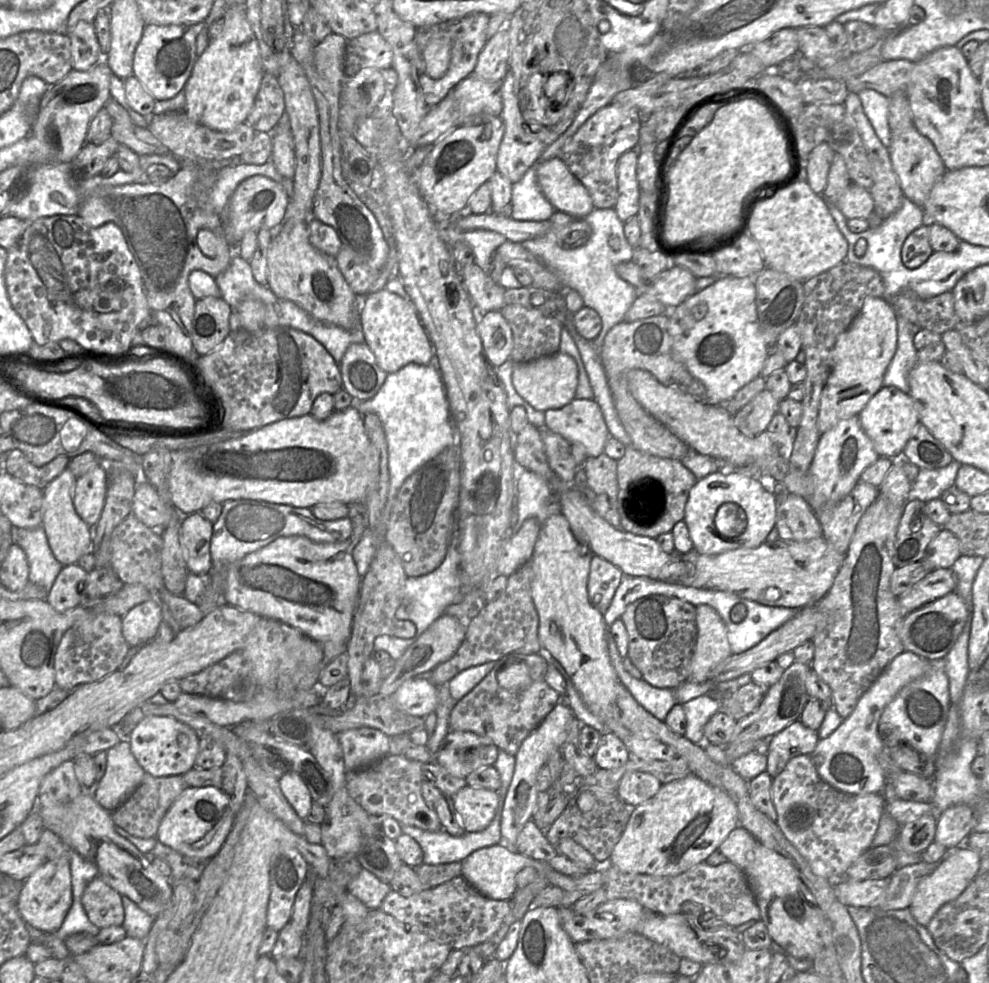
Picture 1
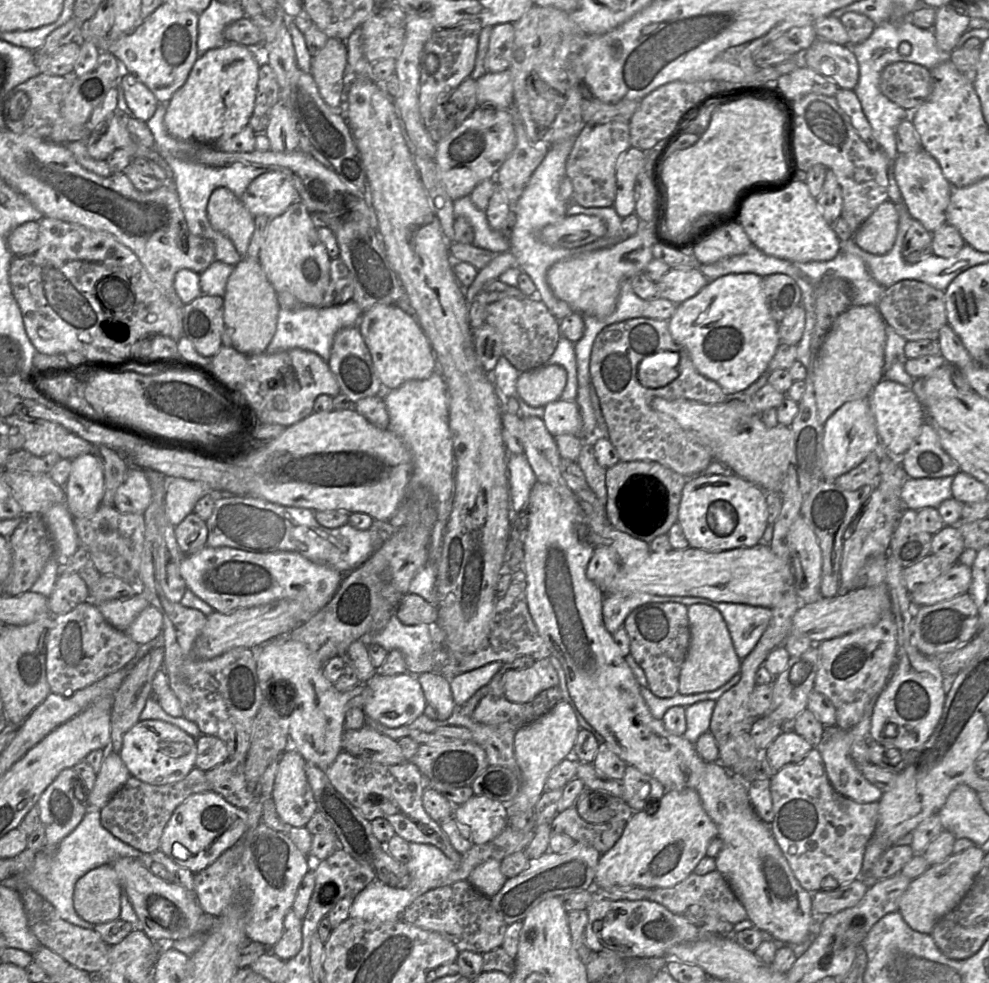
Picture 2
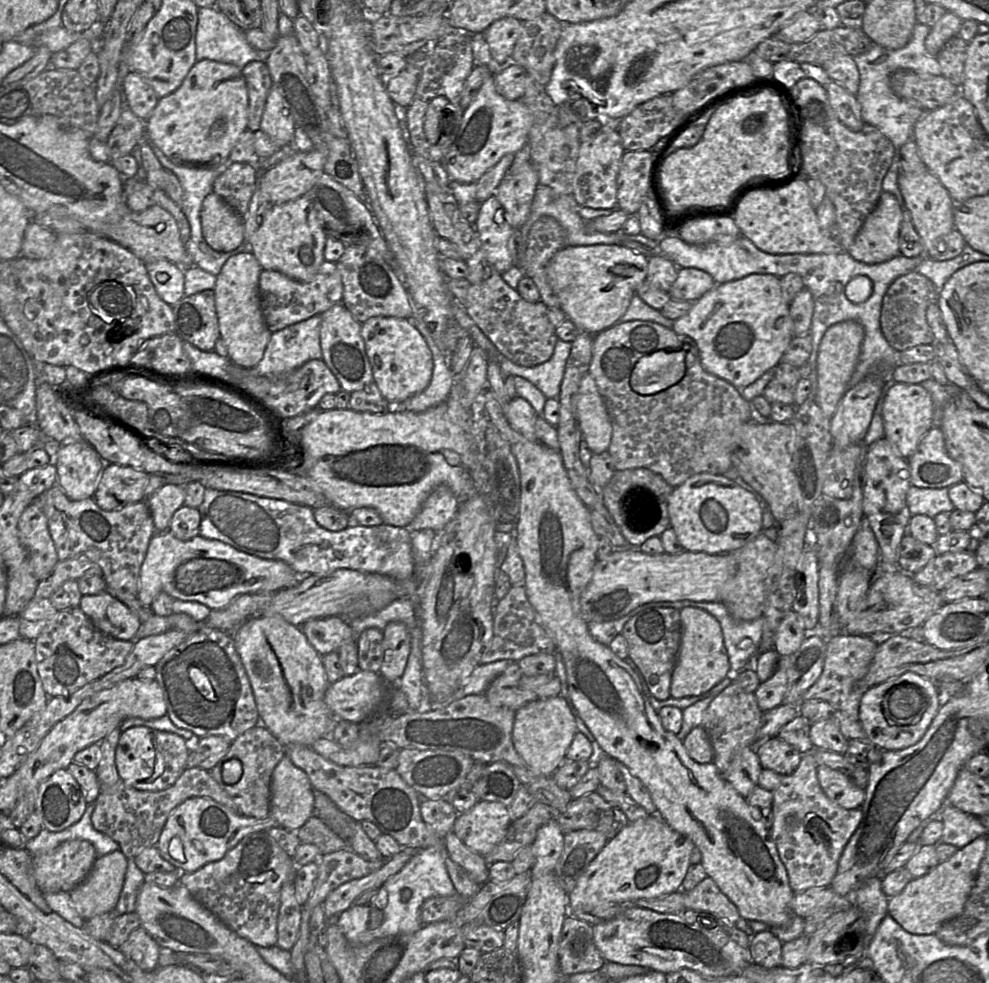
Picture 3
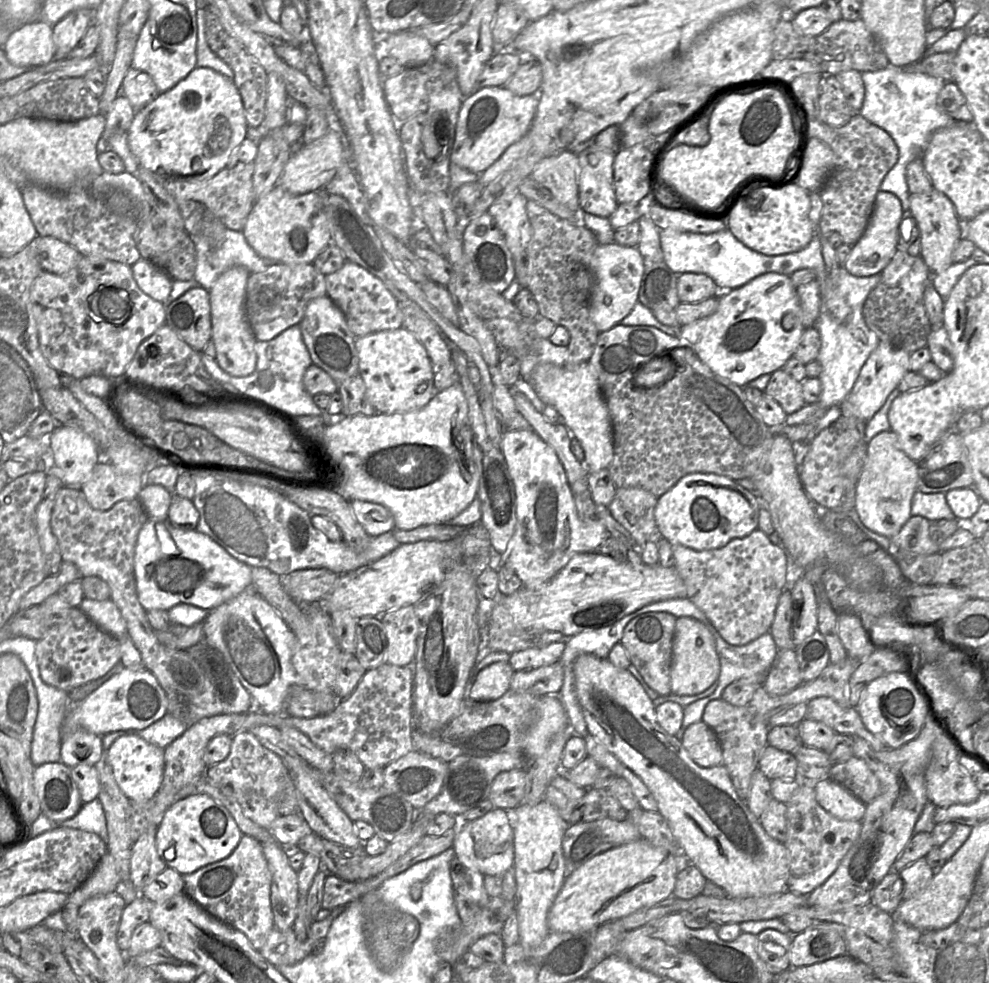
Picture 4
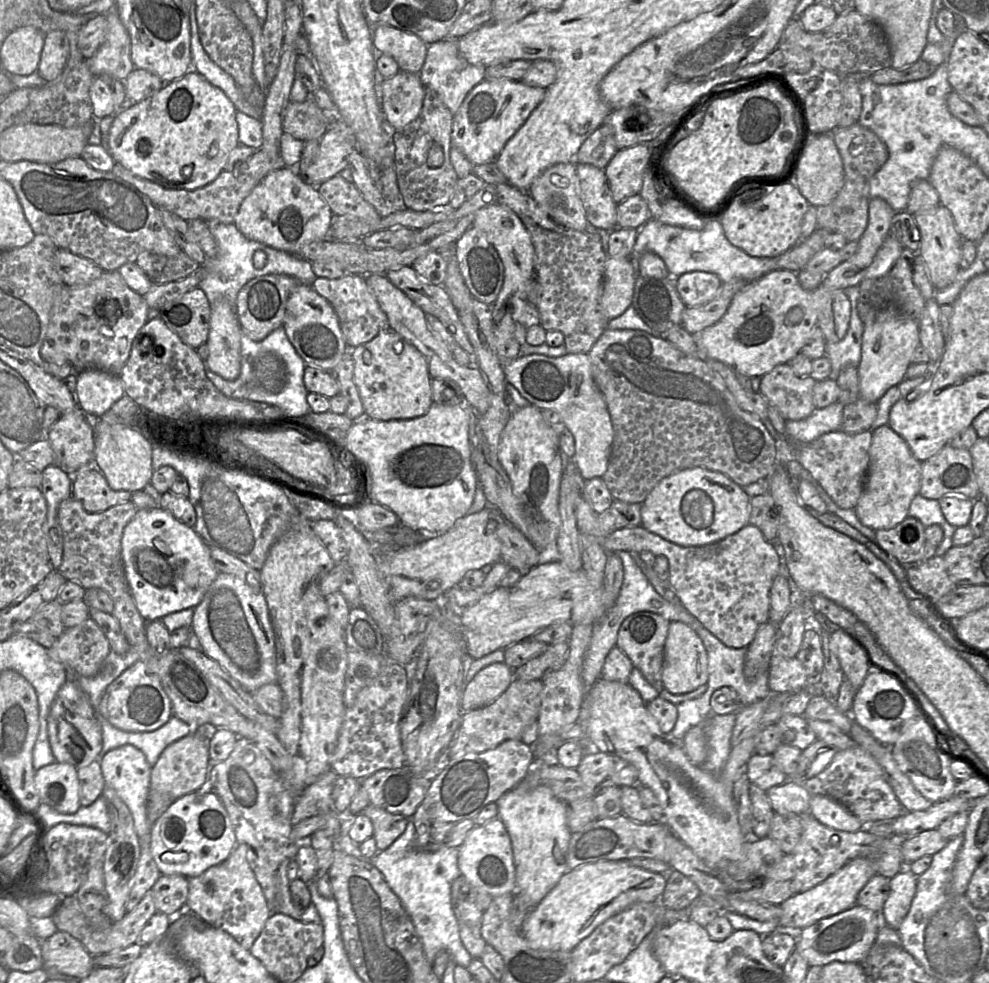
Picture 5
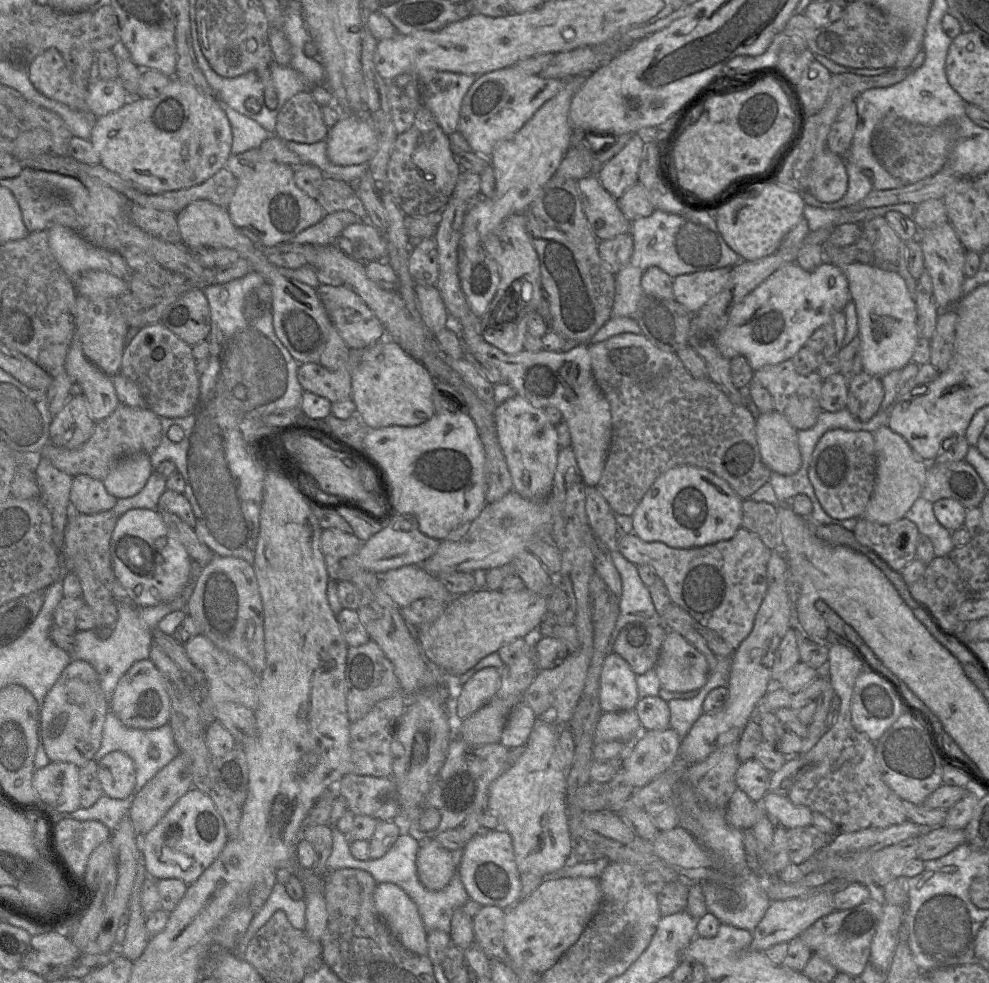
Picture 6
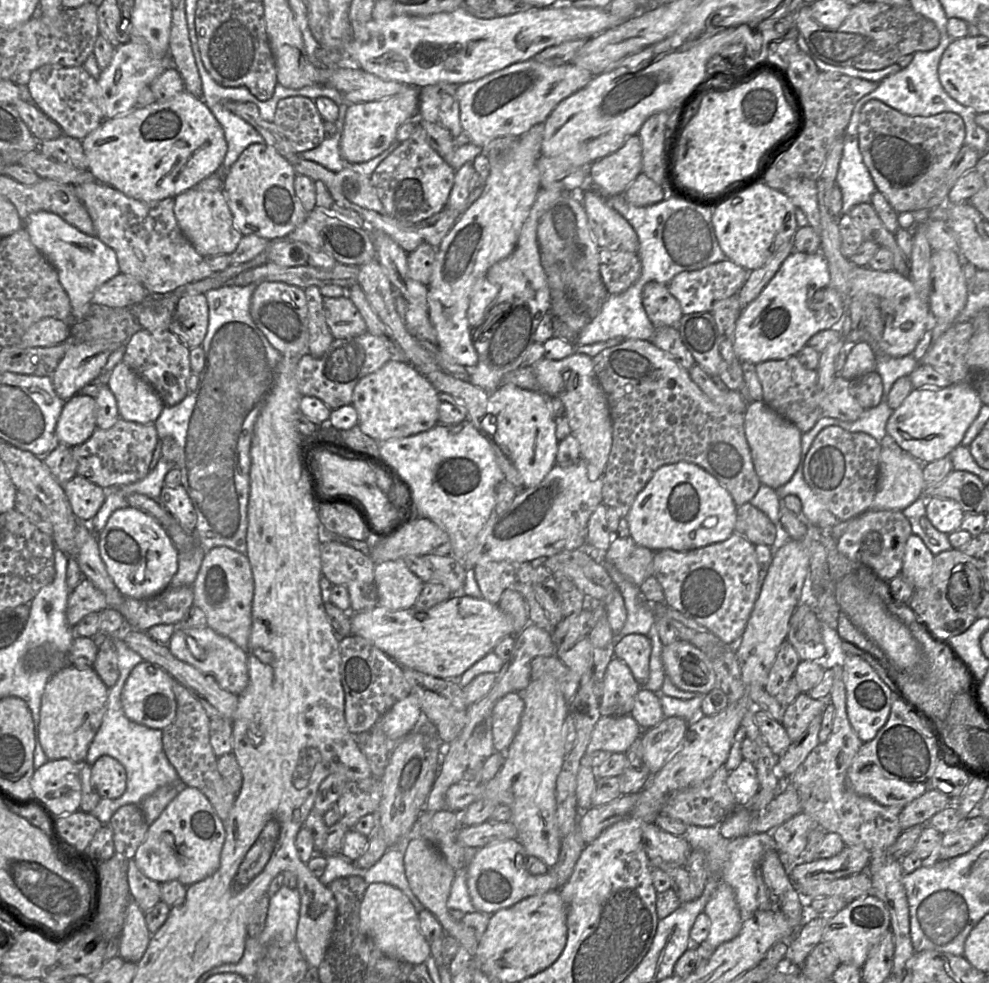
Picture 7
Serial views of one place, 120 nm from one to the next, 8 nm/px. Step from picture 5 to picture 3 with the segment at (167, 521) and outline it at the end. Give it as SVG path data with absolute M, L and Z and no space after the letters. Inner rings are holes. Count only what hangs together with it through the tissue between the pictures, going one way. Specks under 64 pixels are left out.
M168 529L156 532L150 540L140 569L137 597L150 608L156 596L166 592L175 600L195 601L218 610L242 594L276 593L296 585L299 579L300 575L284 561L262 559L200 534L183 541Z

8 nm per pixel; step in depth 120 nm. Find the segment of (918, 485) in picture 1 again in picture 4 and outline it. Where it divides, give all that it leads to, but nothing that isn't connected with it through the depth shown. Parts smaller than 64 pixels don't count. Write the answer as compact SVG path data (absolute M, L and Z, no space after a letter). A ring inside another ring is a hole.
M916 491L912 498L911 515L922 516L931 523L942 519L956 519L946 501L946 493L923 493Z

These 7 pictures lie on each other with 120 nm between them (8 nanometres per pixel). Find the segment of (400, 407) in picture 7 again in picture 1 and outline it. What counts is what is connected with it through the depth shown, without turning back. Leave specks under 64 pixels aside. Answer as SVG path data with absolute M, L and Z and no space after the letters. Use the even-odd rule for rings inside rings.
M383 288L367 295L359 316L359 324L379 367L387 374L409 363L428 365L434 356L431 345L414 304Z

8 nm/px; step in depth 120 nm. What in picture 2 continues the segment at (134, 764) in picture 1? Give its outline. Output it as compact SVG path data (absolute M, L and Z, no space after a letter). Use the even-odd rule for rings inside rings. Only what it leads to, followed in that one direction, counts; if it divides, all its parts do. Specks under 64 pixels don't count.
M108 751L97 773L93 789L87 794L89 808L101 809L131 777L119 753Z

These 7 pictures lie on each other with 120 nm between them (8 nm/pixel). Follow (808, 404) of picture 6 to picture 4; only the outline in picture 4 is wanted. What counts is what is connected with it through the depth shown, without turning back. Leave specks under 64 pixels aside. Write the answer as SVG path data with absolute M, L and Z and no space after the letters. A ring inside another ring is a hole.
M783 368L770 374L763 393L776 401L787 415L798 411L805 405L802 381L795 380Z

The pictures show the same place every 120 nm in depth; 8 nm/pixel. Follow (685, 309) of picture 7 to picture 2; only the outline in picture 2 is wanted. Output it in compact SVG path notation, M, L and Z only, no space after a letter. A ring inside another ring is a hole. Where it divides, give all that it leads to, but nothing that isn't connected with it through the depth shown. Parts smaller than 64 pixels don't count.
M671 268L656 284L658 297L680 304L696 295L709 279L698 269Z

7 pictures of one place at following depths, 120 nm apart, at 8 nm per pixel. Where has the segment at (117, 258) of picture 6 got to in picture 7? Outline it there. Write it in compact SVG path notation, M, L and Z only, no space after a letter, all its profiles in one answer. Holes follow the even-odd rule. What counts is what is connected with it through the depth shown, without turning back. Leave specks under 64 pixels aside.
M39 211L23 221L33 245L57 270L59 282L69 296L72 323L84 319L91 306L95 291L105 282L120 274L117 255L96 236L89 236L67 223L57 214Z

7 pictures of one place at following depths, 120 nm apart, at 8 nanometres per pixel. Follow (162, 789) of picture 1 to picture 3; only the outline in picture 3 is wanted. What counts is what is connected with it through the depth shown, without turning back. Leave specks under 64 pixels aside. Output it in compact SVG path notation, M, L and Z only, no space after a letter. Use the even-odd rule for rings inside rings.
M187 767L173 785L157 792L134 789L125 785L121 779L113 786L102 788L95 801L92 824L97 831L117 842L119 850L127 859L134 858L143 849L156 845L169 814L191 797L210 798L238 812L234 801L212 779L207 770Z

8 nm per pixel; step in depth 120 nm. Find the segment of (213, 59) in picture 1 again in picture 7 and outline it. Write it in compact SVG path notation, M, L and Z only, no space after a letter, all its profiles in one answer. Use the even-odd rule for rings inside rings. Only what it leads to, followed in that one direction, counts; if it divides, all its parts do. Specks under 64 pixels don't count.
M186 90L166 102L155 102L114 119L105 120L82 140L82 147L88 159L88 169L97 182L143 202L174 199L183 192L195 188L201 181L217 173L228 150L220 123L203 100L195 98Z

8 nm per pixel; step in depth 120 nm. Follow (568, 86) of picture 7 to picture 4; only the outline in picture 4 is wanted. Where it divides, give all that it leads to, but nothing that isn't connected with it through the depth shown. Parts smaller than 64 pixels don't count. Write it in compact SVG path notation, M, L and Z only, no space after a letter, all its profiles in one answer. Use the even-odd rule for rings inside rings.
M504 86L475 90L464 97L456 124L450 162L481 174L530 129L538 107L538 94L518 96Z

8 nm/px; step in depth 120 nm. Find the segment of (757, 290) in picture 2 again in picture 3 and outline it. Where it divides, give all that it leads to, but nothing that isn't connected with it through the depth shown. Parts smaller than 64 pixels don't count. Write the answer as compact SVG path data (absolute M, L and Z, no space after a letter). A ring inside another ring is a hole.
M749 274L716 284L693 302L687 314L674 320L672 329L695 341L701 364L707 372L742 389L781 362L793 338L789 307L781 290L780 277Z

